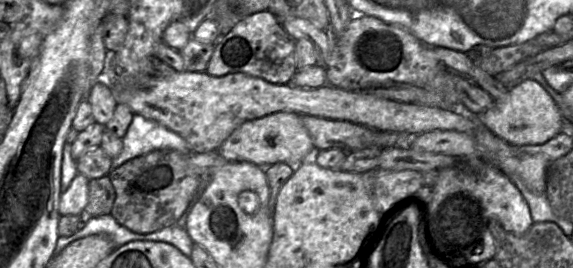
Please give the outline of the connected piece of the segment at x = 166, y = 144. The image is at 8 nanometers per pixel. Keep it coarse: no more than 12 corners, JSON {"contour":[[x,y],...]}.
{"contour":[[140,114],[111,170],[154,150],[193,152],[179,134]]}

